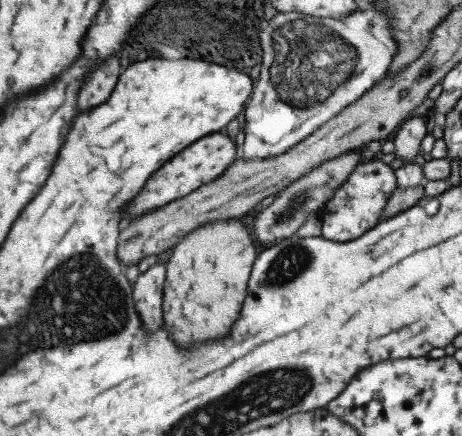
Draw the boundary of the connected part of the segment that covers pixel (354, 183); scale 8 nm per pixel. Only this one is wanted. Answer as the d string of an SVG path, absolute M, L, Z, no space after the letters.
M380 160L360 162L318 211L321 236L333 242L355 240L381 220L381 211L389 193L397 188L394 170Z

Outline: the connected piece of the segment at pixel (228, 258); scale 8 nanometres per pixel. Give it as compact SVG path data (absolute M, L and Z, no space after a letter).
M237 217L215 220L198 226L177 241L165 265L166 273L162 290L163 328L169 332L169 338L177 346L193 346L207 338L221 338L229 334L231 324L237 320L247 292L247 278L256 257L255 249L257 248L253 247L242 218Z

